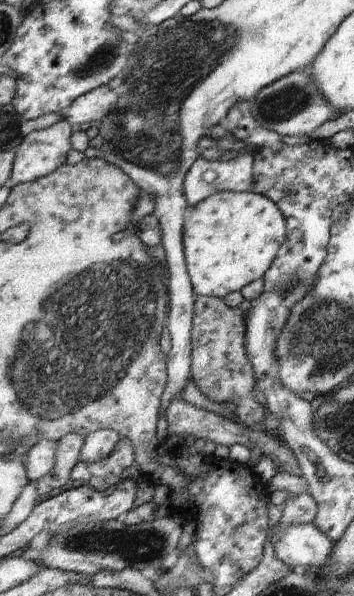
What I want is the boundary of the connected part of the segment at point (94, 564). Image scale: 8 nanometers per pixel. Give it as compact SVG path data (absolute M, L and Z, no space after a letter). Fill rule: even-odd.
M167 515L136 526L128 526L117 520L77 524L62 531L62 534L51 535L50 544L42 552L33 553L28 548L23 551L21 558L37 561L43 568L83 573L90 577L104 569L121 571L133 568L154 574L171 571L177 565L175 549L183 529L178 528L177 523L169 518Z

